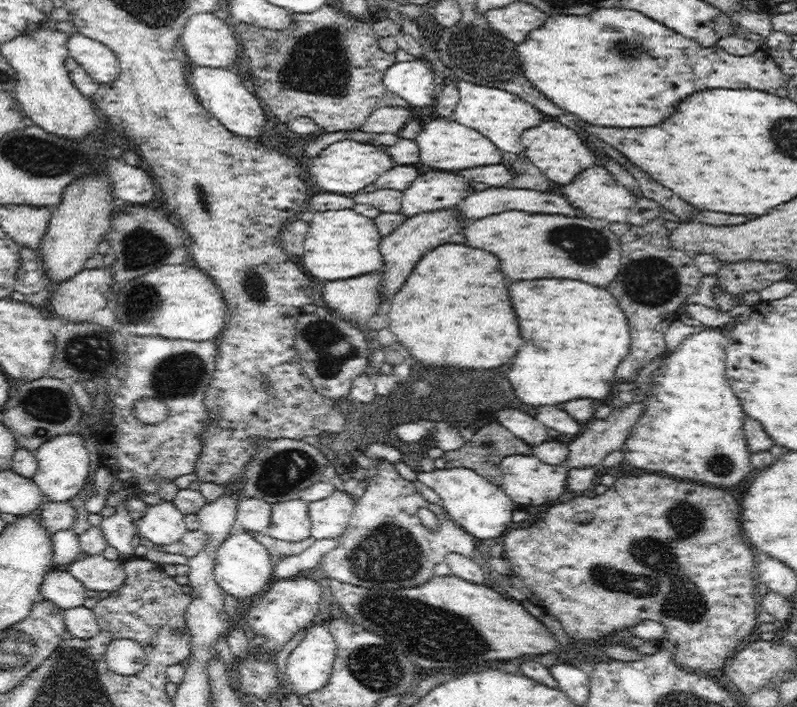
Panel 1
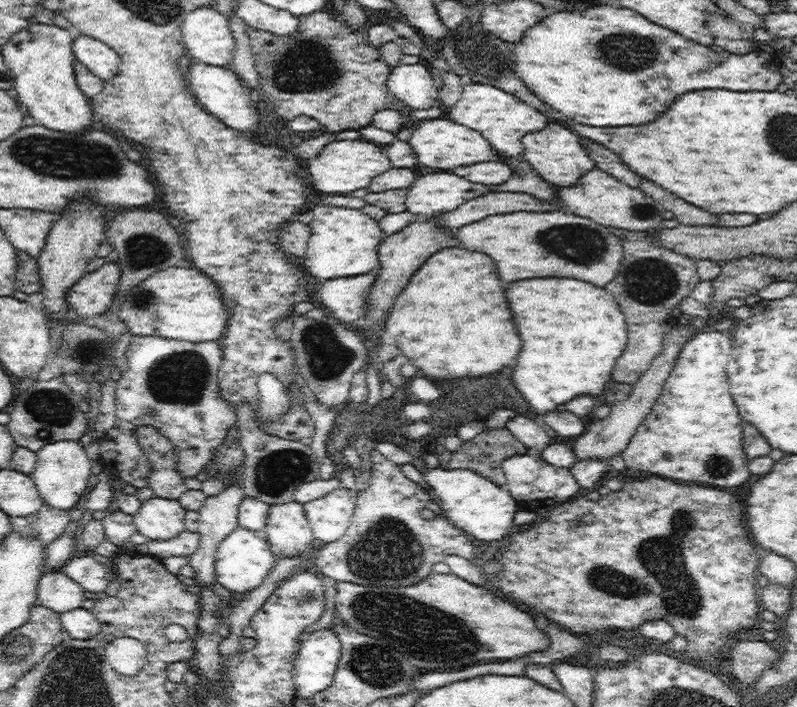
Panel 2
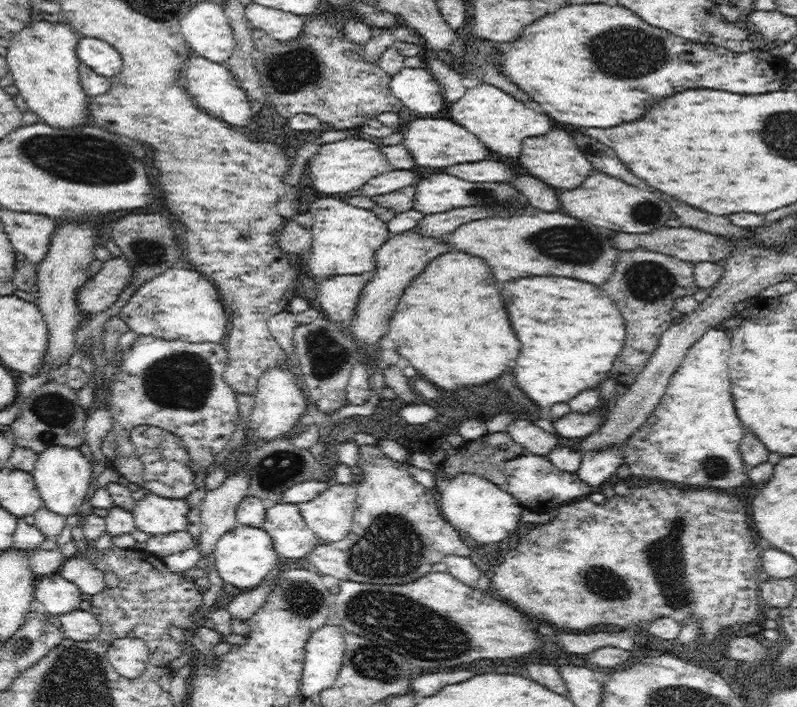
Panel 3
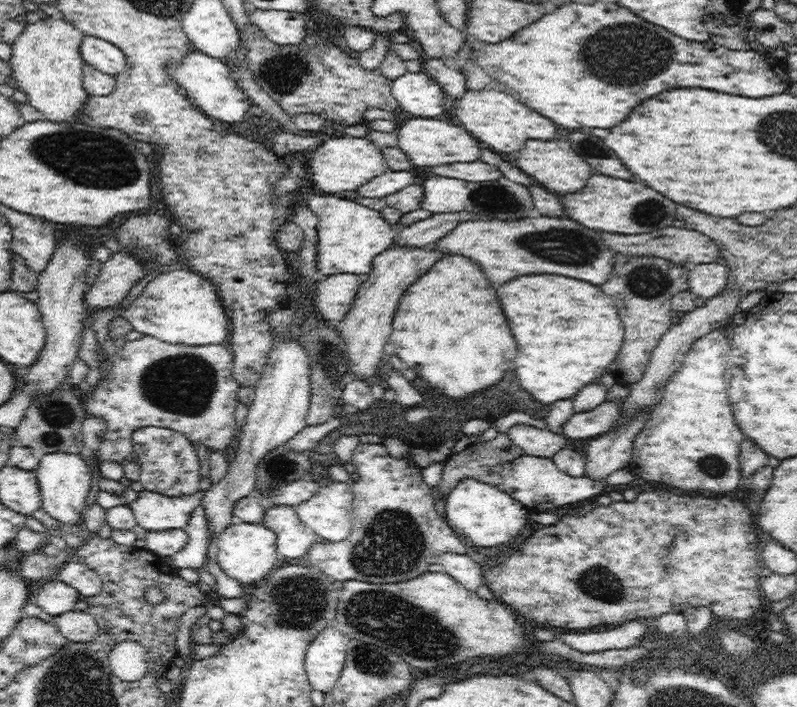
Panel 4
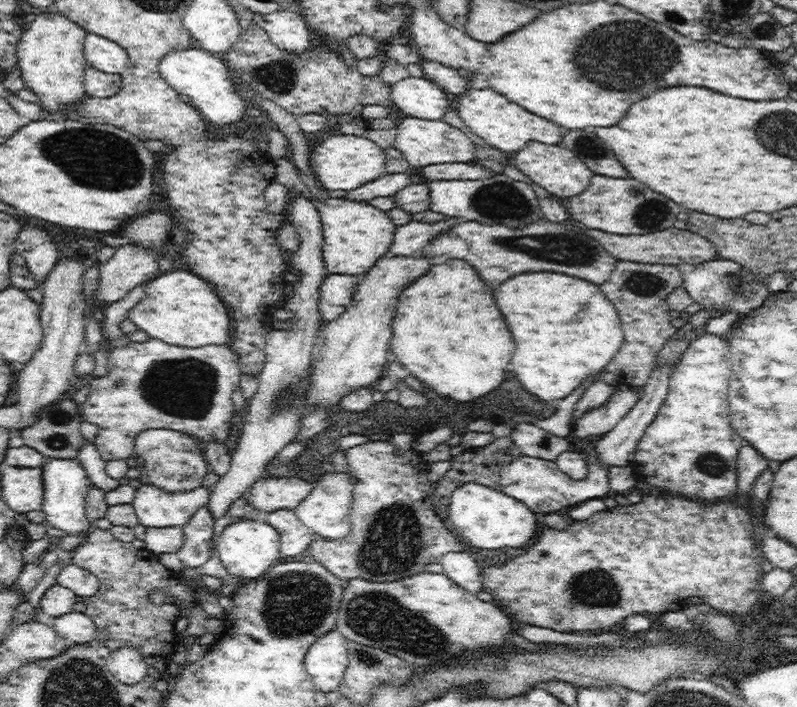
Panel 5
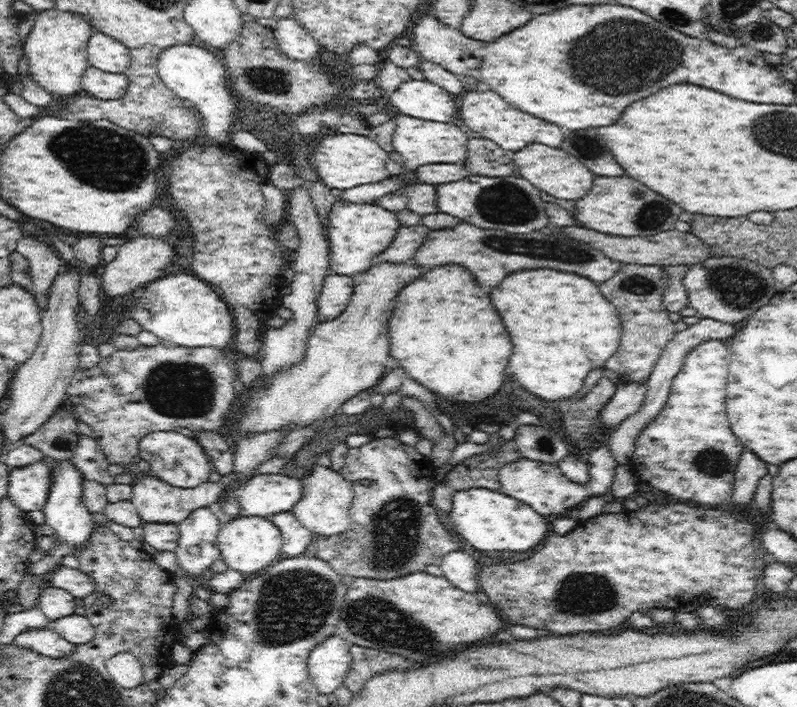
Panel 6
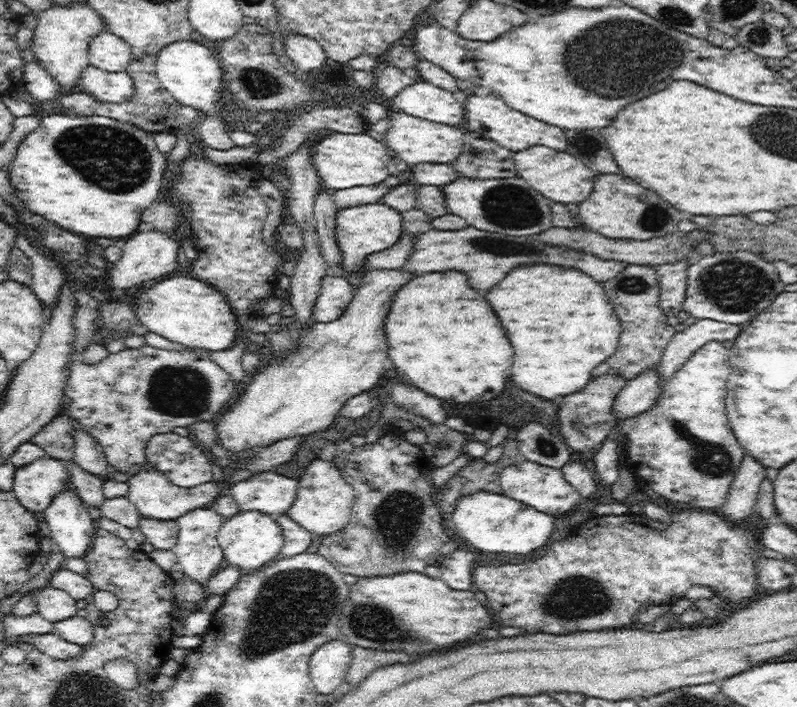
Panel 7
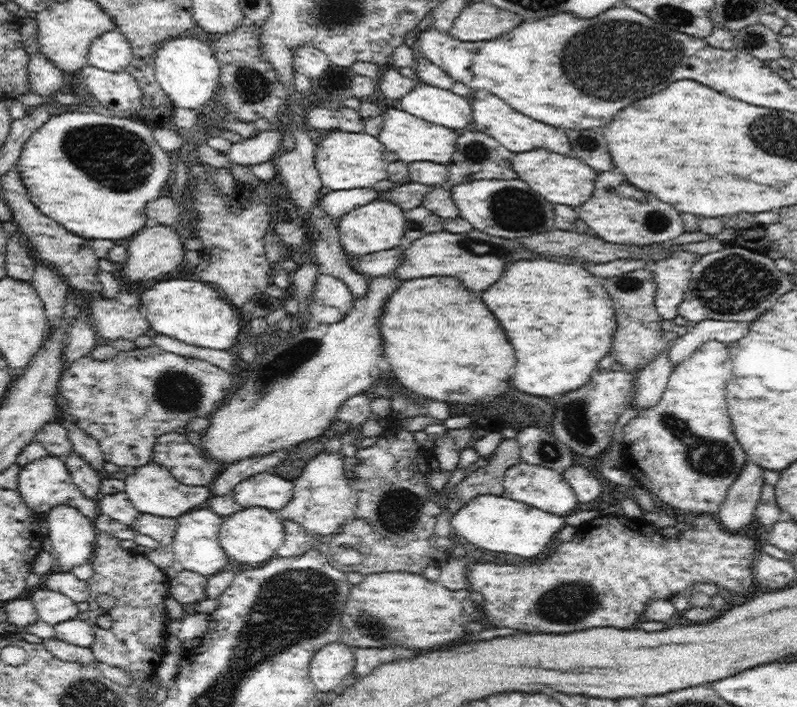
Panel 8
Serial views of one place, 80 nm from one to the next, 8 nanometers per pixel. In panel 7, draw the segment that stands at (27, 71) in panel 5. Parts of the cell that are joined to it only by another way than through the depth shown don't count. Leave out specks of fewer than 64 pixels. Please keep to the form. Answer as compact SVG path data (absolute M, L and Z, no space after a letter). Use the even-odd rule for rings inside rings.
M70 3L66 6L54 4L36 14L37 26L33 35L35 58L42 69L50 72L56 83L72 87L80 78L81 72L89 65L89 42L104 29L102 15L96 13L86 3Z

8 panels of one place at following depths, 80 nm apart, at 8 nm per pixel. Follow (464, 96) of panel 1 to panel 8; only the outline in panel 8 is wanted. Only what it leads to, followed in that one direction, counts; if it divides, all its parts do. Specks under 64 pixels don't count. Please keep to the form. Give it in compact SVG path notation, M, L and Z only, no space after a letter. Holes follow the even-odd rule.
M490 95L488 100L476 100L471 98L472 104L472 125L480 132L488 134L488 136L496 139L502 146L512 152L526 152L536 148L547 148L552 152L557 152L564 156L571 156L571 146L568 135L562 127L548 126L548 124L540 124L528 116L522 116L520 112L512 110L504 100L500 100L498 96Z

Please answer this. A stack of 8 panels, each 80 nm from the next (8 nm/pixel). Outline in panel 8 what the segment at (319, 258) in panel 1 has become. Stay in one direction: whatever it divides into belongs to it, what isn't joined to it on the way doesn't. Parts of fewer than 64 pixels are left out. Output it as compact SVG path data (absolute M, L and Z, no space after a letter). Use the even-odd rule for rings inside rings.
M378 198L365 204L364 206L354 208L338 220L337 229L340 242L346 253L352 256L362 256L373 252L383 251L388 248L399 246L400 240L405 234L405 212L386 198Z

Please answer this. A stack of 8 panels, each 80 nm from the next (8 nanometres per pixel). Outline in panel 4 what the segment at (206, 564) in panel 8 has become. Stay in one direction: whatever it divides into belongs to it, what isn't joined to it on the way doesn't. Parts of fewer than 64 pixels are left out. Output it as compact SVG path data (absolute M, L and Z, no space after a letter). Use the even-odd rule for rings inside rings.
M198 506L190 516L188 524L183 528L188 534L186 546L178 553L170 556L170 563L177 570L181 568L200 568L208 558L208 519L204 515L204 507Z

